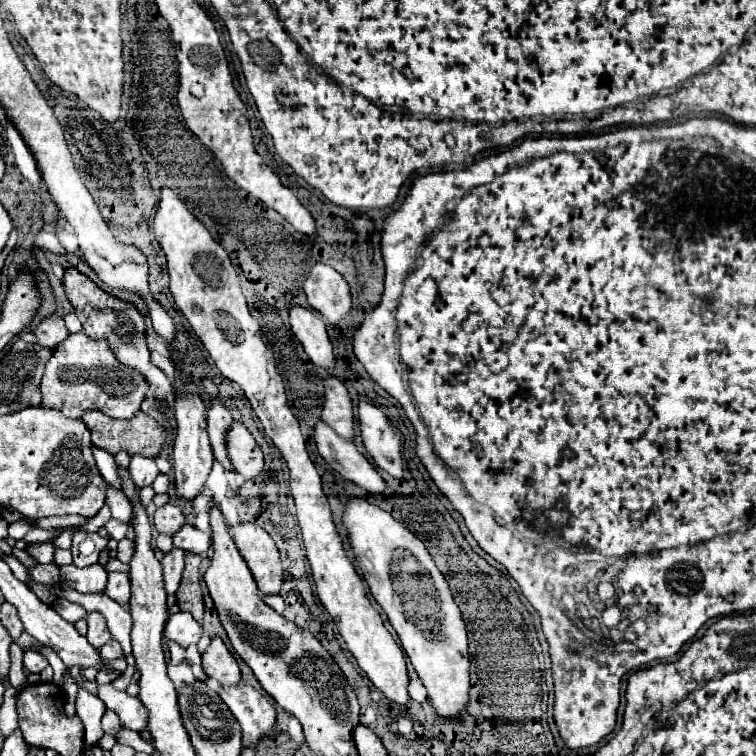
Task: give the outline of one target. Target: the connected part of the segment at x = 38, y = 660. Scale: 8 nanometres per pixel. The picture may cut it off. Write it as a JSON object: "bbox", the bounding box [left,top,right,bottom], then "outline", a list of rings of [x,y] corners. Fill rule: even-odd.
{"bbox":[23,651,49,673],"outline":[[[25,651],[25,655],[23,655],[23,665],[25,665],[25,669],[29,669],[31,673],[41,673],[49,663],[47,663],[47,659],[45,659],[41,653],[37,653],[37,651]]]}

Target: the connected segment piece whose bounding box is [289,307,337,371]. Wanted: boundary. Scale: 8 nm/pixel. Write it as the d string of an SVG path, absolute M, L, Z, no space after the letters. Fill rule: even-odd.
M293 307L289 313L289 323L291 323L293 335L303 343L303 349L309 355L311 363L327 371L333 371L337 363L335 363L333 345L329 341L323 319L309 309Z

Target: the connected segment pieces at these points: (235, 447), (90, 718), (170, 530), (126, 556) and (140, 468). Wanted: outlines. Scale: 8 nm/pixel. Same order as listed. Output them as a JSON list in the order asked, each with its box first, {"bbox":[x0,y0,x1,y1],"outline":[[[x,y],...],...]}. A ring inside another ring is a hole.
[{"bbox":[225,421,263,479],"outline":[[[233,421],[225,433],[225,447],[231,465],[243,479],[253,479],[263,469],[263,451],[239,421]]]},{"bbox":[75,689,105,747],"outline":[[[79,689],[75,699],[75,707],[79,719],[85,725],[85,743],[87,743],[87,747],[97,745],[99,737],[103,735],[101,733],[101,717],[105,713],[105,703],[99,697],[91,695],[89,691]]]},{"bbox":[155,505,183,535],"outline":[[[163,505],[155,511],[155,529],[159,533],[167,533],[167,535],[173,535],[181,525],[183,525],[183,513],[177,505]]]},{"bbox":[117,537,133,563],"outline":[[[127,537],[119,541],[119,547],[117,547],[117,559],[121,563],[129,563],[133,557],[133,541],[129,541]]]},{"bbox":[129,455,159,489],"outline":[[[133,455],[131,465],[129,465],[133,483],[141,489],[145,485],[151,485],[153,479],[159,475],[159,469],[155,465],[153,457],[143,457],[143,455]]]}]

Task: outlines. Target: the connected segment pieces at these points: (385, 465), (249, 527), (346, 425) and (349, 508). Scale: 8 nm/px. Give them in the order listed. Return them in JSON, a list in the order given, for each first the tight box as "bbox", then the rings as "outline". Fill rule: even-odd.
[{"bbox":[359,403,403,477],"outline":[[[359,403],[359,423],[361,437],[367,453],[377,463],[379,469],[387,471],[391,477],[403,477],[403,459],[401,459],[401,437],[393,431],[387,415],[371,403]]]},{"bbox":[231,523,283,595],"outline":[[[239,523],[231,527],[231,535],[247,561],[259,591],[263,595],[279,595],[283,587],[283,567],[275,541],[253,523]]]},{"bbox":[321,377,353,441],"outline":[[[331,377],[325,381],[325,405],[321,419],[347,441],[353,441],[353,401],[345,385]]]},{"bbox":[343,497,469,717],"outline":[[[347,497],[343,509],[343,527],[347,531],[351,551],[357,559],[357,565],[369,585],[373,599],[381,605],[393,629],[399,635],[403,651],[409,655],[411,665],[421,677],[431,705],[441,717],[459,717],[469,699],[469,653],[467,653],[467,631],[461,617],[459,607],[453,601],[451,589],[447,585],[445,575],[437,569],[433,557],[419,537],[415,537],[409,529],[405,529],[399,521],[393,519],[391,513],[371,505],[361,497]]]}]

